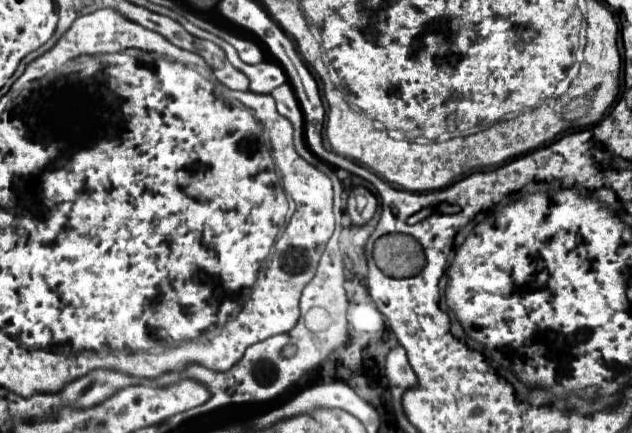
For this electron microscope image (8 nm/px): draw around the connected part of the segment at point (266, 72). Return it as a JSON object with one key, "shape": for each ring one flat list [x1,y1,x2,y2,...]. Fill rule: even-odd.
{"shape":[[235,59,231,63,235,69,239,69,241,73,245,73,249,77,253,93,271,93,275,87,279,87,287,81,285,71,275,63,263,61,257,65,247,65,241,59]]}

